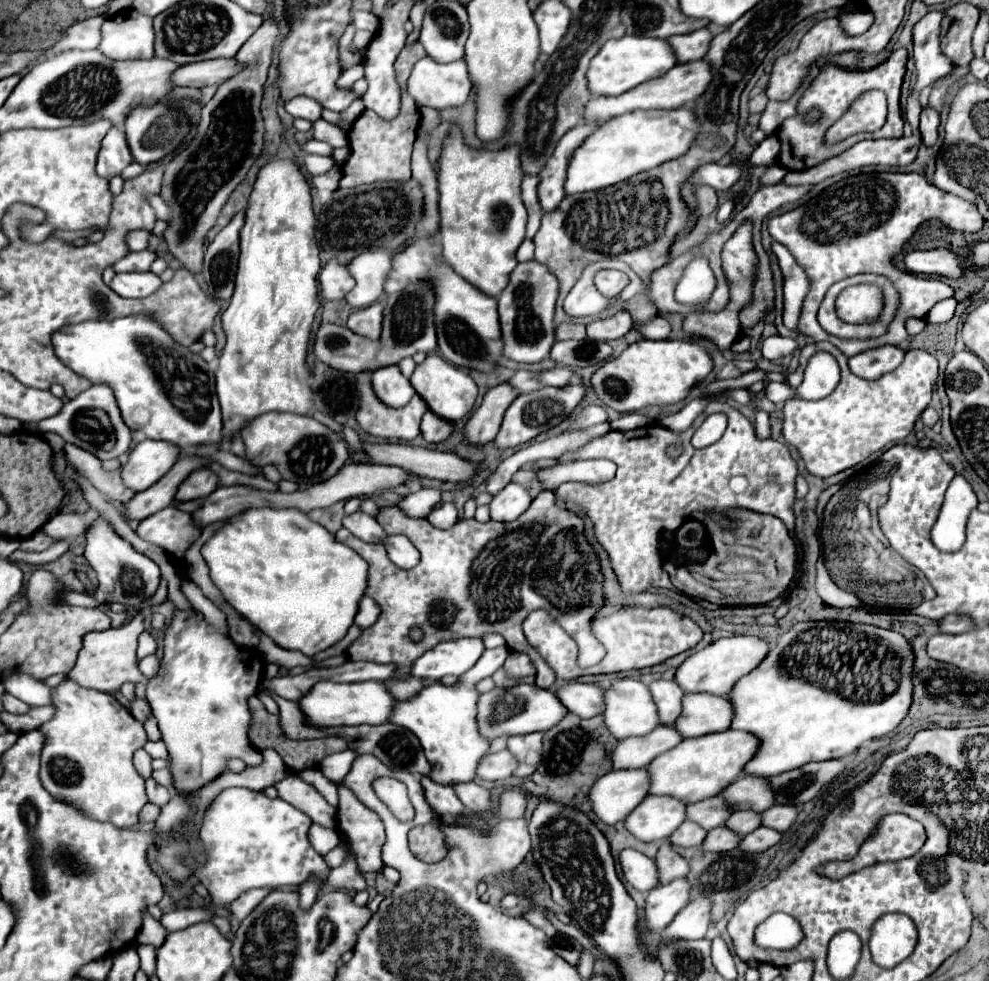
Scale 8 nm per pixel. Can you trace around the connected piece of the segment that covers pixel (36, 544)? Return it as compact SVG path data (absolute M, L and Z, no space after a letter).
M37 530L33 536L21 540L21 550L41 552L41 550L47 550L51 544L55 544L55 540L51 536L47 536L43 530Z

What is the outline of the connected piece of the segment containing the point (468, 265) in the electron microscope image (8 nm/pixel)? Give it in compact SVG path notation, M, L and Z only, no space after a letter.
M451 124L449 134L443 140L443 150L439 156L439 214L441 214L441 244L443 256L451 268L471 282L475 288L487 296L499 296L509 282L509 272L517 266L515 250L525 236L525 206L521 200L521 150L517 144L509 144L497 152L485 148L473 148L465 142L461 128Z

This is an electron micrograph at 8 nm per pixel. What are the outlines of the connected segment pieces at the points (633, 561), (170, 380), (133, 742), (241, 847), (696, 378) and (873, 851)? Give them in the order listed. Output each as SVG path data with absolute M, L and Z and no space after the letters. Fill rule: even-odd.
M720 400L711 401L703 413L724 413L728 419L727 430L715 444L695 450L681 472L679 456L671 460L667 446L687 446L698 427L698 421L703 421L704 416L697 417L683 434L675 434L661 426L649 426L633 432L611 430L589 440L583 448L565 452L557 458L559 464L587 458L607 458L617 462L617 474L613 480L597 486L561 484L555 494L563 502L573 502L579 506L583 516L593 522L595 538L609 554L611 568L623 588L633 588L633 592L645 592L649 588L673 588L669 574L663 568L666 551L661 548L659 534L661 530L679 528L683 518L695 510L709 512L737 506L773 514L783 520L789 530L795 526L791 506L795 502L797 464L793 462L787 446L781 446L775 440L757 438L753 424L738 410Z
M127 316L113 322L85 322L71 328L61 328L61 332L53 336L53 344L59 360L73 372L81 374L87 380L93 380L95 384L107 382L107 386L113 388L125 424L129 428L141 430L145 438L167 440L177 448L219 444L223 440L221 408L215 394L215 376L209 364L197 354L189 352L189 348L177 346L177 342L157 322L149 320L149 316ZM141 370L151 370L151 374L143 376ZM139 408L145 408L149 412L145 426L139 426Z
M65 676L53 688L51 706L55 708L53 718L39 726L39 730L45 734L45 746L41 750L41 770L39 770L39 778L45 790L53 798L67 802L69 806L81 812L87 812L95 820L111 822L117 828L135 826L141 808L147 804L145 780L137 774L131 762L135 750L143 748L147 742L143 724L137 718L133 718L133 714L111 694L101 694L81 688L69 676Z
M225 788L203 816L199 838L207 858L203 866L193 868L193 876L211 892L217 906L233 902L249 888L301 886L311 876L325 882L331 868L307 840L311 824L313 820L305 812L281 798L265 798L263 792L249 788Z
M667 340L667 342L635 342L617 358L609 358L593 376L591 388L595 396L619 414L635 412L647 406L671 406L687 398L691 388L701 382L713 368L709 354L697 346L687 344L685 340Z
M889 814L889 816L885 816L881 820L877 834L873 838L869 838L861 846L859 854L853 860L827 862L827 864L817 868L817 873L828 878L833 878L833 880L840 880L850 873L863 870L863 868L873 866L873 864L879 864L879 862L893 862L893 860L909 858L909 856L913 856L913 854L917 854L921 850L921 846L925 844L925 838L927 838L925 836L925 828L917 820L913 820L913 818L905 816L905 814ZM841 868L843 868L843 871L841 871Z

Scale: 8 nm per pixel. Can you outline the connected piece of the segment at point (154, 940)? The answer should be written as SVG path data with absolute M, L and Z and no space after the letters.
M143 912L143 926L141 926L141 932L137 934L139 944L153 944L155 948L159 948L165 936L167 936L165 928L159 926L157 920L149 912Z

